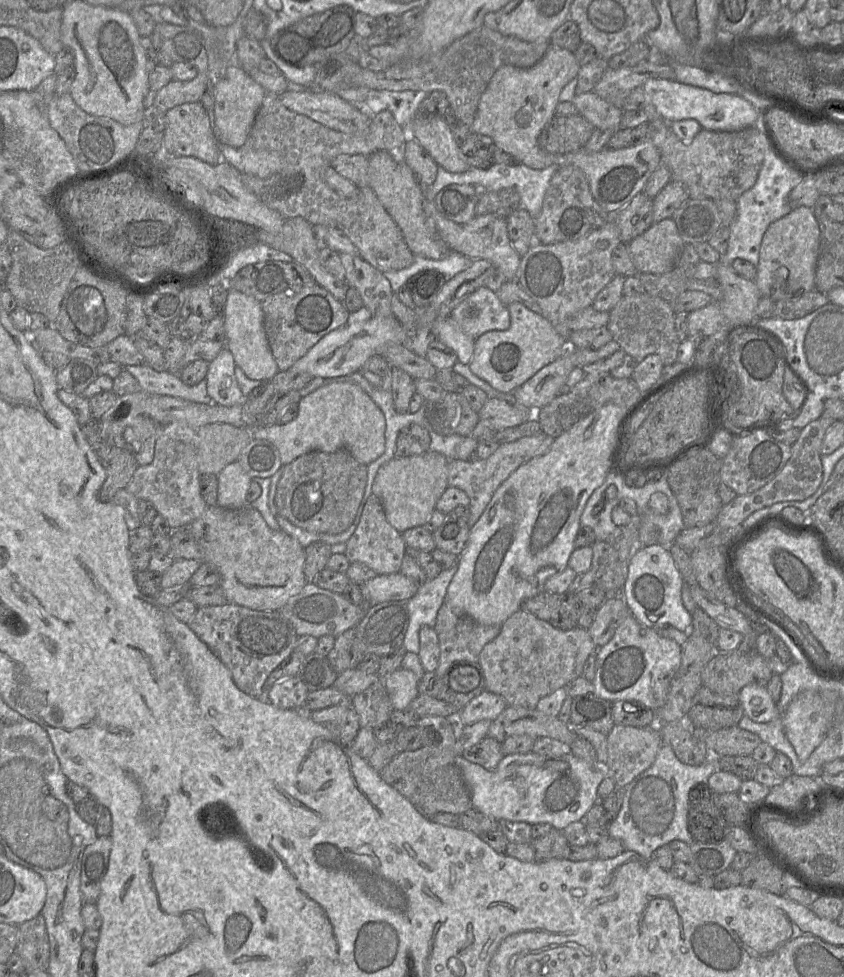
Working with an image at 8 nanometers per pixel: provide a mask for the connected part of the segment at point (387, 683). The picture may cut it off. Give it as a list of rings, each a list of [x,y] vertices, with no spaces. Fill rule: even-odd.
[[[400,667],[382,678],[382,681],[395,710],[409,708],[410,703],[419,695],[420,679],[410,670]]]

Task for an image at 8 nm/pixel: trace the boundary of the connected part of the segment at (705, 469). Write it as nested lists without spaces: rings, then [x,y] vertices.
[[[704,448],[691,452],[668,469],[668,484],[677,499],[685,528],[704,526],[715,521],[723,507],[718,494],[721,464],[722,459]]]

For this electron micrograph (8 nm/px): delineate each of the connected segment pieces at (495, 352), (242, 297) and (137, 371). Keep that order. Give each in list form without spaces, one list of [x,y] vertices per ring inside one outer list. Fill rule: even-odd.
[[[522,303],[507,305],[510,327],[503,331],[487,331],[475,339],[473,356],[468,364],[471,372],[500,392],[512,393],[538,370],[555,361],[568,347],[552,324]]]
[[[229,289],[222,317],[225,329],[225,347],[231,352],[235,365],[239,366],[249,379],[261,382],[271,381],[278,373],[278,367],[265,333],[261,302],[253,296]]]
[[[143,365],[122,366],[139,383],[142,391],[149,394],[165,395],[203,404],[215,404],[207,393],[206,378],[198,384],[188,386],[178,374],[168,371],[158,372]]]

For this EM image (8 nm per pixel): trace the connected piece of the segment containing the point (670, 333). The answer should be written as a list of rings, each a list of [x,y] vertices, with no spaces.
[[[647,292],[623,295],[609,311],[607,329],[616,341],[637,363],[649,354],[660,356],[664,365],[677,361],[680,339],[675,328],[675,315],[671,303]]]

